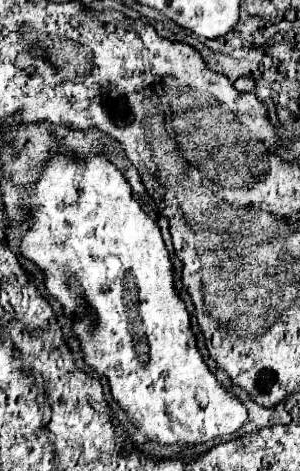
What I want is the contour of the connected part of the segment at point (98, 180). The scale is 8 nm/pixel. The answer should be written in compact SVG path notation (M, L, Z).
M52 156L50 162L46 164L44 172L42 172L42 180L36 182L32 194L22 192L22 200L30 204L30 212L32 212L32 228L26 232L26 236L20 242L20 252L22 256L26 256L28 260L32 260L44 274L46 274L46 294L54 300L58 300L64 306L64 312L70 316L74 316L76 324L80 324L80 344L82 344L82 352L84 352L84 360L86 364L90 364L100 376L106 376L110 386L112 386L112 396L114 400L124 408L130 426L138 428L140 432L144 432L150 442L158 442L158 444L176 444L176 442L188 442L188 444L210 444L216 442L218 438L222 438L224 434L232 434L238 428L242 428L242 424L248 418L248 410L244 408L244 404L240 402L240 398L230 392L228 388L224 388L218 378L214 376L214 372L208 368L208 364L204 362L198 344L196 344L196 334L190 328L190 312L184 304L184 300L180 298L180 294L176 292L174 286L174 262L172 262L172 254L168 252L160 226L154 218L150 218L140 204L132 198L130 186L124 178L124 174L106 158L102 156L94 156L92 160L74 160L70 156Z

